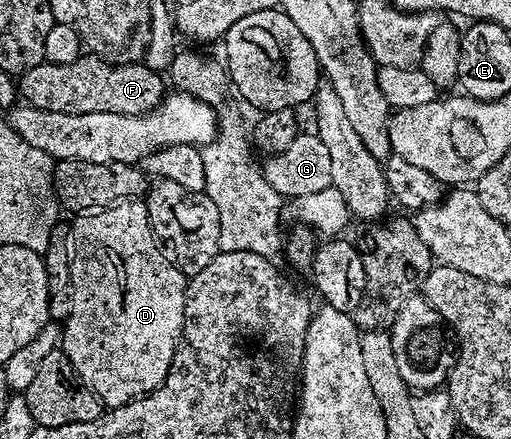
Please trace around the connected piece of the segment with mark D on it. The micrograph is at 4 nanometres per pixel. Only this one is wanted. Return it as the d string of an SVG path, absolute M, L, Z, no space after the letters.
M128 201L117 203L113 207L107 207L103 211L84 213L74 220L71 228L71 315L65 321L62 328L61 349L67 355L70 370L79 374L78 382L87 387L108 408L123 407L151 391L154 387L160 387L167 375L169 365L173 361L175 352L181 342L183 333L183 310L187 304L188 276L178 271L171 264L170 259L163 254L162 247L156 239L151 222L147 216L147 204L143 201Z

